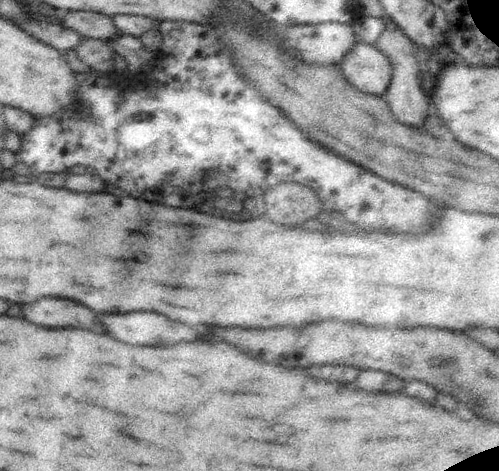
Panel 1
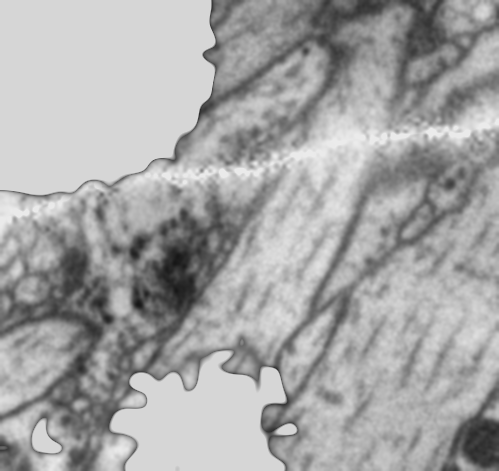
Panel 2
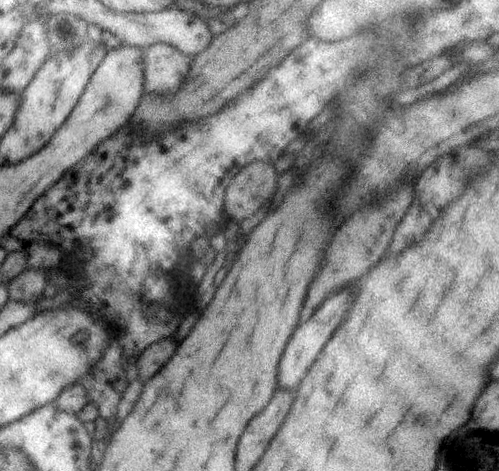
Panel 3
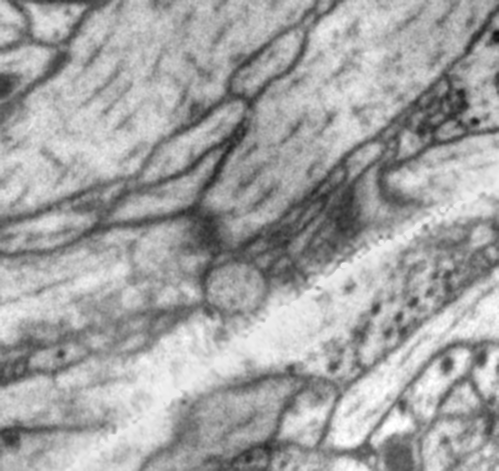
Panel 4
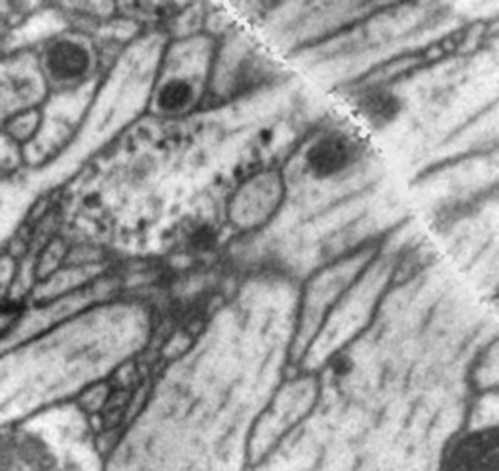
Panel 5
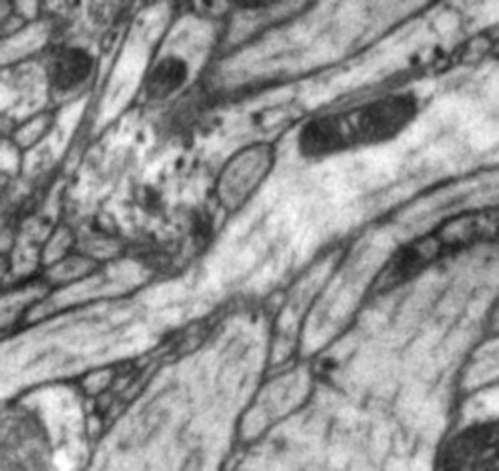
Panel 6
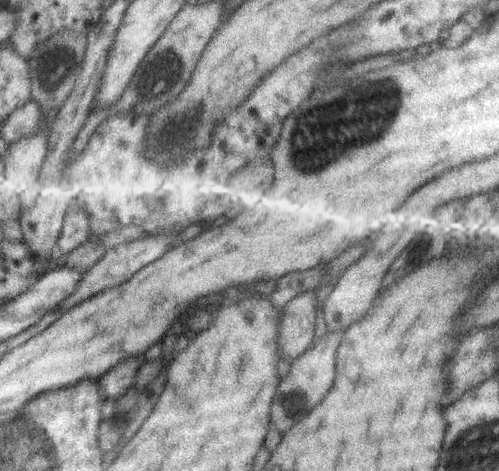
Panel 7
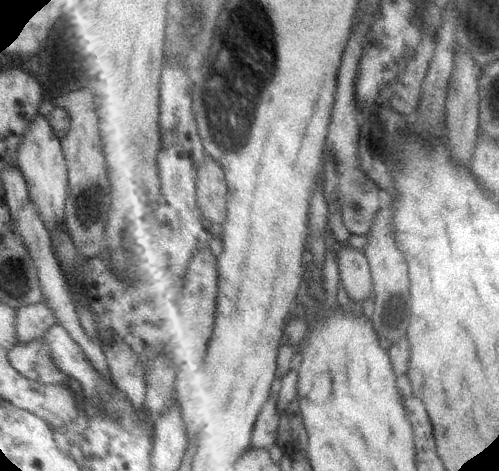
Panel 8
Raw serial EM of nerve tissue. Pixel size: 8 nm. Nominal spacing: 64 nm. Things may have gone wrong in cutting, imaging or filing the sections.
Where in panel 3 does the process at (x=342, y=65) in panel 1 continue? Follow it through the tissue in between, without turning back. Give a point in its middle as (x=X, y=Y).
(x=164, y=67)

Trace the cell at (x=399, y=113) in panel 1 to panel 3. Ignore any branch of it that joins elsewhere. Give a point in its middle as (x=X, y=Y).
(x=175, y=27)

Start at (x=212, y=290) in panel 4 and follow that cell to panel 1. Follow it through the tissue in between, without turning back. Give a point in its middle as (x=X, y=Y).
(x=290, y=204)

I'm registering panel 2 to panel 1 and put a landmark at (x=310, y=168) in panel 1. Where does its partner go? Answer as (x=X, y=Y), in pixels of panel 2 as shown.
(x=192, y=158)

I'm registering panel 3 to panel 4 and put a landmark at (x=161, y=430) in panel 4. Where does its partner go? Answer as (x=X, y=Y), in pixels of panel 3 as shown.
(x=309, y=23)

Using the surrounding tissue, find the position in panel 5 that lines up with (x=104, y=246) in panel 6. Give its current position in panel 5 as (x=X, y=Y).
(x=105, y=248)

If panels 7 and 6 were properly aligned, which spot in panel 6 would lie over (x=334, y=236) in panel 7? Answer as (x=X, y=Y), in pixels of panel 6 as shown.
(x=305, y=246)

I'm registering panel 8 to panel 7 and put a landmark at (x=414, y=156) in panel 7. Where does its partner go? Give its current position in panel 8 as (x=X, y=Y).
(x=310, y=51)

